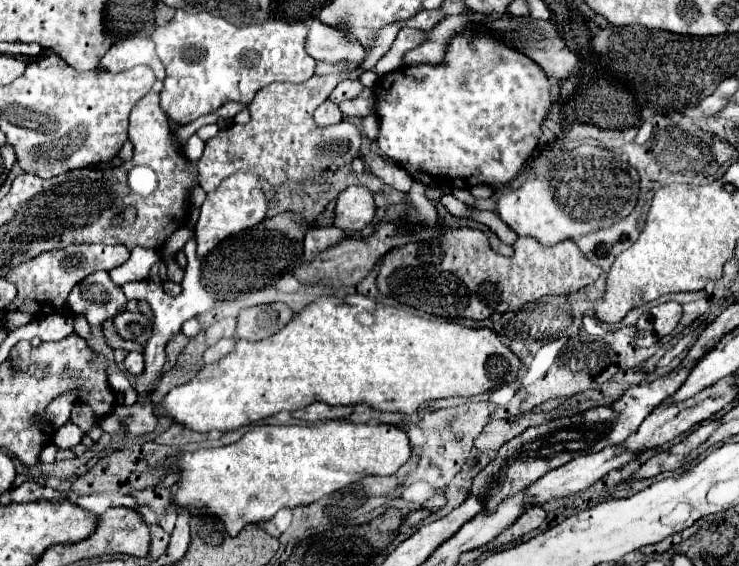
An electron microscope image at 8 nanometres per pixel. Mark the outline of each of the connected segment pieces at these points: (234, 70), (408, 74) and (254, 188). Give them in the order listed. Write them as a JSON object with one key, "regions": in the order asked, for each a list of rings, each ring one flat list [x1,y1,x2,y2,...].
{"regions":[[[178,9,172,21,152,33,152,41,156,55,166,67,160,103,164,113,180,125,216,111,226,101,248,105,262,87,274,81,308,81,316,69,316,61,304,49,306,23,302,21,234,27,210,13,186,13]],[[486,29,478,33,478,39,454,37,454,43,446,47,446,59,438,67,422,63,422,67,400,67,378,77,374,83,374,111,380,125,376,145,382,157,400,165,420,183,426,183,426,175,434,175,452,181,460,179,468,187,478,183,502,187,520,173,540,141,542,123,552,107,550,83,538,63,498,43]],[[238,171,236,175,230,175,228,179,222,181,222,185,214,193,208,193,206,201,202,203,200,219,198,219,198,225,194,229,194,233,196,233,194,237,198,243,198,249,196,249,198,257,202,259,222,239,226,239,228,235,234,235,238,231,254,227,264,217,266,217,266,199,264,199,264,193,260,189,258,177,252,171,248,171,248,173]]]}

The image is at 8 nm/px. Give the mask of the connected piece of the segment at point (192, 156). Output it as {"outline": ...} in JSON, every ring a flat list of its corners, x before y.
{"outline":[[192,135,188,139,188,143,184,145,184,151,186,151,186,157,190,161,198,161,202,157,202,151,204,151,204,141,198,135]]}

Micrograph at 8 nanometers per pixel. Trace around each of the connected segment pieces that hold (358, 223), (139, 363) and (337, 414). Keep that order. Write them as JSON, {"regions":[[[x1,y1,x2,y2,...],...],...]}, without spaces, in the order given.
{"regions":[[[348,187,338,195,334,227,342,229,346,235,354,235,370,225,374,217,374,199,372,193,364,187]],[[136,351,128,353,128,357,126,357,126,361,124,361,124,367,126,367,126,371,128,371,130,375,140,375,140,373,144,371,142,353,136,353]],[[312,403,300,411,294,411,292,417,302,421,332,421,332,419,346,419,346,415,352,413,352,407,332,407,326,403]]]}

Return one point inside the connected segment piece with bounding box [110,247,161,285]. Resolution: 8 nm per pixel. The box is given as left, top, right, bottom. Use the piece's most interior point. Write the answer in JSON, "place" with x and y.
{"place":[141,260]}

